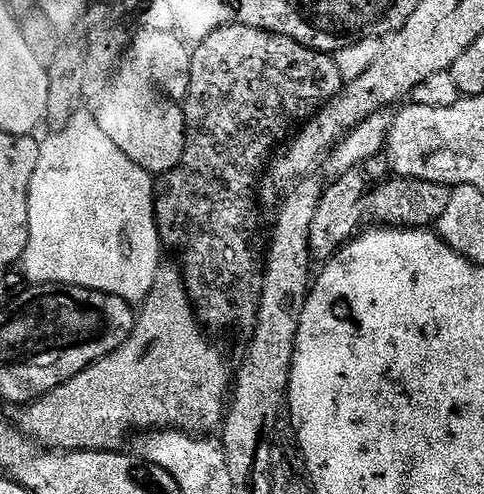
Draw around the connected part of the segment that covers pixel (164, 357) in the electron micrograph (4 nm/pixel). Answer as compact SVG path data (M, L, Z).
M160 265L157 280L146 302L142 303L142 313L137 318L141 336L22 411L21 429L24 434L37 440L40 447L51 452L115 452L122 447L119 445L130 436L131 430L207 436L210 430L218 431L222 427L229 406L229 387L233 382L233 374L227 371L227 362L222 352L203 335L205 330L193 309L187 285L183 283L183 275L172 266Z

